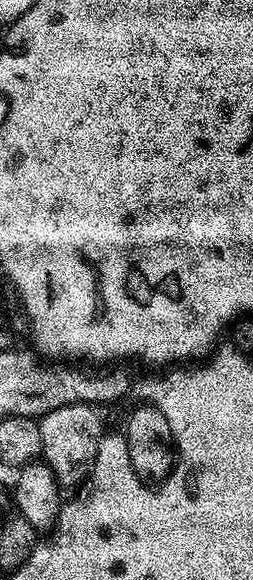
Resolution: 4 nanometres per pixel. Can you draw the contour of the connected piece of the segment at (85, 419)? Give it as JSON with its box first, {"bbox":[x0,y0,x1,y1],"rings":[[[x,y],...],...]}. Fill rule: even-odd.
{"bbox":[39,404,105,489],"rings":[[[66,404],[39,420],[41,442],[43,443],[42,459],[51,468],[60,489],[75,488],[91,475],[91,465],[97,458],[99,439],[105,435],[103,420],[90,404]]]}

